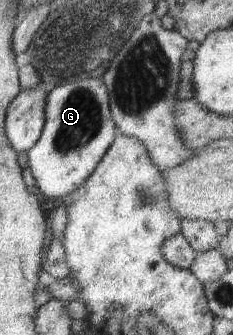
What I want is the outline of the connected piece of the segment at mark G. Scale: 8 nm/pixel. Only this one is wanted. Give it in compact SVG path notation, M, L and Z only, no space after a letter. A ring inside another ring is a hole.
M86 78L61 84L48 92L43 136L27 152L36 188L55 202L83 187L108 154L118 134L111 114L109 89L102 79Z

